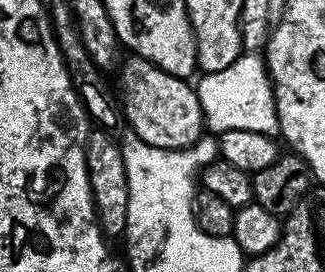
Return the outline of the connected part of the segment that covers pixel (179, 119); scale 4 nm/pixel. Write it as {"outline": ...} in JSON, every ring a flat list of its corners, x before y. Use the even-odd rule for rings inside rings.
{"outline":[[139,54,122,59,119,70,119,94,123,97,121,114,126,125,154,148,189,149,205,134,199,91,188,79,178,78,145,60]]}

